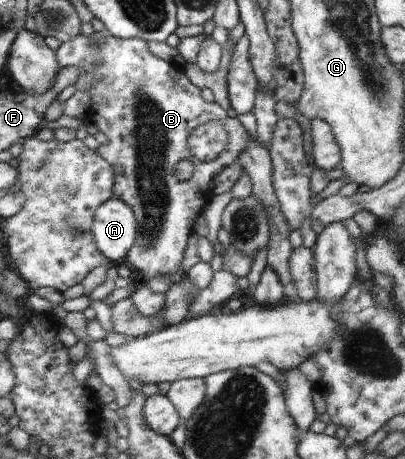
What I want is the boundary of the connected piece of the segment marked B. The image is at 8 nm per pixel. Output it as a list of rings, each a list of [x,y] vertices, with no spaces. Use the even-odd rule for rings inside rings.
[[[106,32],[96,35],[103,37],[103,44],[99,46],[97,41],[93,42],[81,33],[77,38],[71,38],[62,42],[61,46],[54,50],[57,62],[61,67],[75,66],[81,70],[79,80],[72,88],[76,90],[87,90],[91,96],[91,106],[87,112],[86,122],[97,126],[108,138],[106,144],[97,148],[97,154],[111,166],[114,174],[113,194],[114,197],[128,204],[133,211],[137,232],[135,242],[126,254],[124,262],[143,274],[143,282],[153,280],[155,276],[169,276],[171,286],[181,282],[186,274],[181,268],[183,252],[189,236],[197,230],[201,219],[202,211],[206,208],[209,198],[212,195],[212,180],[229,164],[238,159],[243,148],[247,146],[247,134],[245,127],[235,117],[229,117],[227,112],[215,101],[205,102],[201,98],[201,91],[189,78],[188,72],[180,70],[176,65],[165,62],[157,56],[153,56],[149,50],[148,42],[140,38],[129,38],[121,40],[107,34]],[[206,122],[217,122],[227,132],[227,148],[209,162],[201,162],[189,152],[187,138],[189,132],[195,130],[200,124]],[[181,160],[189,160],[193,164],[193,178],[191,180],[176,180],[175,164]]]

